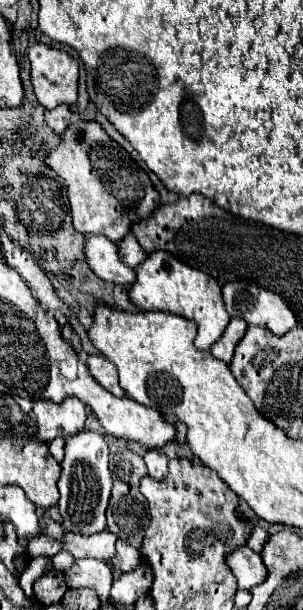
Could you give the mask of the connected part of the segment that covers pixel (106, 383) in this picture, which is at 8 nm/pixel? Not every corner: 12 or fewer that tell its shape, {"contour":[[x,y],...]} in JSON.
{"contour":[[89,355],[87,367],[115,397],[125,397],[117,369],[101,355]]}

